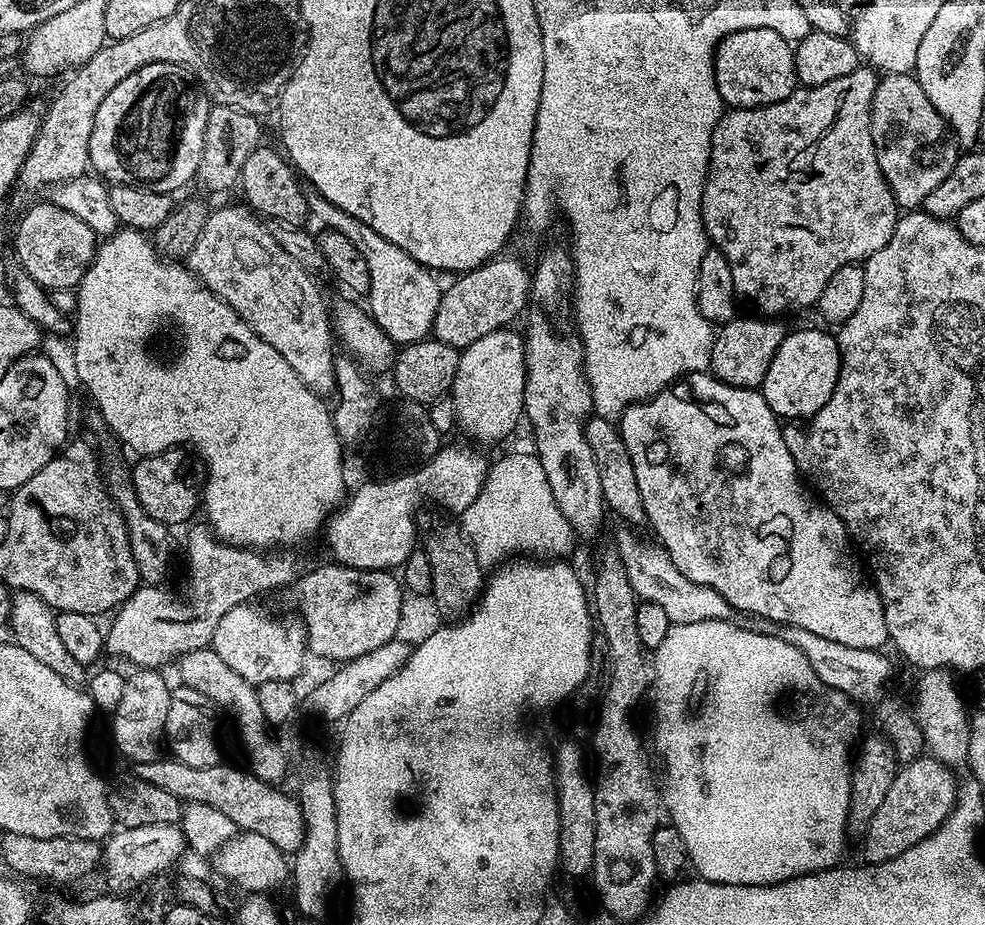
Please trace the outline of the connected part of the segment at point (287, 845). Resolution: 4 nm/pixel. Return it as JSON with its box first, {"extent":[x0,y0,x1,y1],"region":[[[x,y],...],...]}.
{"extent":[132,758,305,854],"region":[[[157,758],[154,762],[133,765],[132,774],[135,779],[150,782],[174,794],[182,802],[214,806],[230,818],[239,831],[261,834],[282,854],[296,853],[305,836],[305,824],[297,799],[280,792],[279,787],[265,783],[249,771],[242,770],[226,764],[192,767],[171,758]]]}

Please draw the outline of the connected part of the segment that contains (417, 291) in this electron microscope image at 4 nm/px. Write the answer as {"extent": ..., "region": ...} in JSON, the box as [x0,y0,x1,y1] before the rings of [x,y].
{"extent":[304,187,442,346],"region":[[[309,187],[304,193],[308,203],[309,213],[324,223],[325,229],[346,234],[354,246],[366,258],[366,266],[370,266],[370,286],[366,293],[367,307],[370,315],[385,334],[398,346],[413,344],[425,339],[432,331],[434,314],[438,310],[438,302],[442,295],[442,284],[435,280],[433,273],[419,264],[406,250],[394,246],[394,242],[386,242],[382,234],[374,234],[366,222],[346,214],[341,208],[336,208],[329,200],[324,198],[318,189]]]}

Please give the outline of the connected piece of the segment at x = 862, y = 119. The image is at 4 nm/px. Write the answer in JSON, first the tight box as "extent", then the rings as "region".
{"extent":[700,66,898,318],"region":[[[861,66],[855,68],[846,78],[834,78],[834,82],[826,82],[822,86],[817,88],[805,88],[803,86],[797,87],[795,92],[790,94],[790,98],[786,98],[782,102],[774,102],[770,106],[762,106],[761,108],[732,108],[731,110],[725,111],[724,117],[718,122],[718,126],[714,130],[712,135],[712,149],[710,150],[710,160],[708,162],[708,178],[704,182],[704,193],[702,194],[702,202],[700,203],[700,217],[704,223],[704,232],[708,236],[711,247],[716,248],[721,252],[722,255],[728,259],[728,268],[732,271],[732,281],[730,281],[730,287],[733,292],[736,293],[737,297],[744,298],[749,296],[750,299],[756,300],[756,304],[761,308],[763,315],[768,318],[780,318],[783,312],[796,312],[799,308],[810,309],[816,306],[819,302],[819,295],[822,294],[823,287],[826,286],[826,282],[842,266],[847,264],[860,264],[861,262],[868,259],[878,250],[882,250],[882,246],[886,246],[890,242],[890,238],[896,232],[896,221],[898,219],[898,205],[894,194],[888,188],[888,183],[884,177],[884,172],[878,166],[878,158],[876,157],[876,144],[872,141],[872,127],[870,126],[870,114],[872,113],[872,99],[874,98],[874,90],[878,83],[878,76],[871,67]]]}

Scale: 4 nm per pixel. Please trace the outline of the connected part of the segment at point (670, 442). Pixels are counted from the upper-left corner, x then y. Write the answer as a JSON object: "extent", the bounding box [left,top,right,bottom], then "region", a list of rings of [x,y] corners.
{"extent":[618,374,889,649],"region":[[[700,374],[693,380],[696,380],[693,384],[677,382],[663,388],[650,400],[630,405],[629,408],[624,409],[618,420],[620,436],[634,462],[634,474],[638,478],[638,490],[642,494],[642,506],[647,523],[652,523],[652,528],[659,537],[657,538],[659,543],[668,552],[678,570],[693,582],[712,587],[732,605],[737,613],[753,612],[764,620],[772,620],[773,625],[802,626],[803,629],[810,630],[819,637],[840,642],[843,646],[883,649],[885,647],[883,644],[887,645],[889,638],[884,617],[884,602],[880,598],[880,593],[867,579],[864,581],[860,577],[853,541],[849,537],[846,526],[838,518],[838,514],[834,514],[834,510],[817,499],[811,491],[808,493],[804,489],[805,481],[802,479],[797,457],[796,460],[792,457],[792,452],[788,449],[783,434],[780,433],[781,421],[772,413],[770,406],[766,406],[764,395],[755,388],[735,388],[724,384],[711,374]]]}

